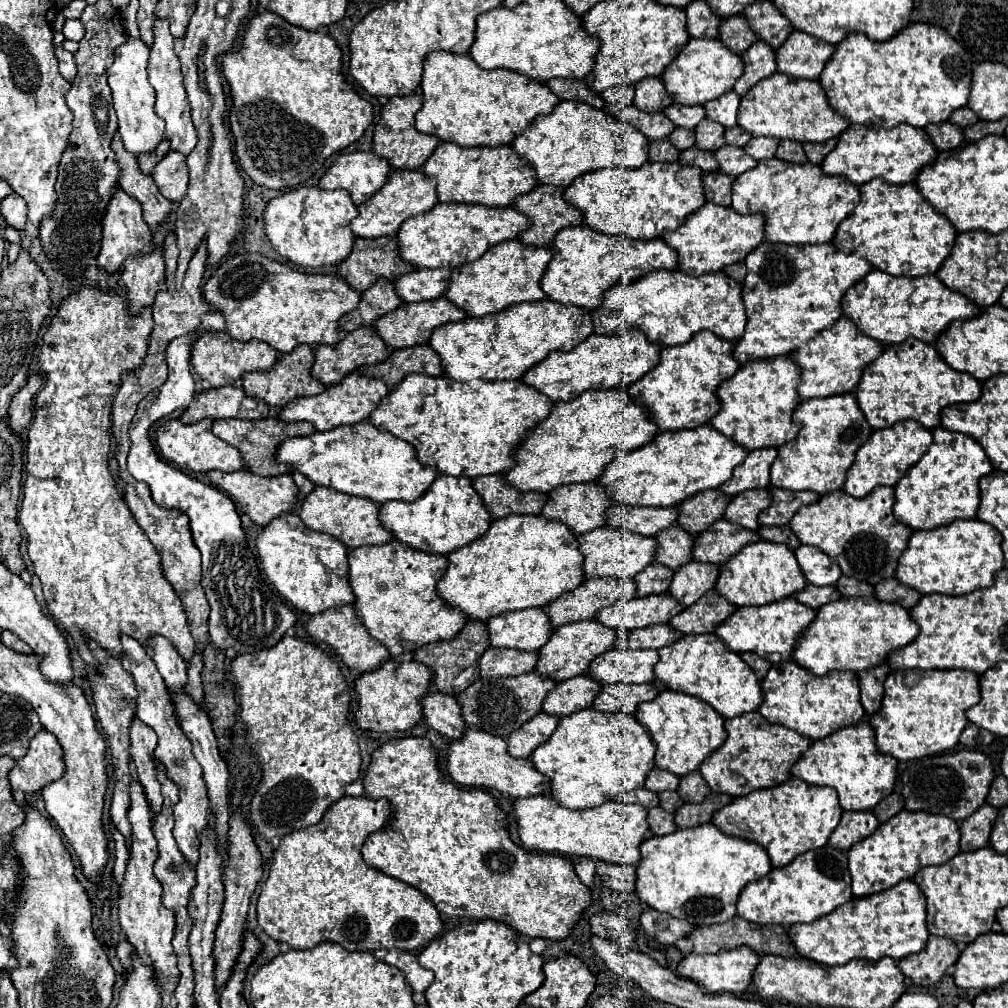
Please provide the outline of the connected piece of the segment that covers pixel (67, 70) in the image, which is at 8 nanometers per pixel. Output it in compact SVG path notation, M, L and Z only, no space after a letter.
M56 47L56 57L60 61L60 75L68 83L72 83L74 77L76 77L76 61L74 61L74 55L68 53L68 51L64 51L62 47Z

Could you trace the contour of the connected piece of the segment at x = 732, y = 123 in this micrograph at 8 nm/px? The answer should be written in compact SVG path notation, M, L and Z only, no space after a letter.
M730 91L728 95L716 99L716 103L704 103L706 115L712 121L722 123L724 127L736 127L736 113L738 113L738 105L740 105L740 95L736 91Z

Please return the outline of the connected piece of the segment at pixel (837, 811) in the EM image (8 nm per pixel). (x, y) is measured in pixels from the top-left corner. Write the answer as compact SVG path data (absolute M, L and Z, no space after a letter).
M790 777L772 789L758 789L746 797L736 797L728 807L714 815L712 823L728 835L760 843L768 849L772 865L784 867L796 855L824 847L840 817L842 807L836 789L808 785L806 781Z

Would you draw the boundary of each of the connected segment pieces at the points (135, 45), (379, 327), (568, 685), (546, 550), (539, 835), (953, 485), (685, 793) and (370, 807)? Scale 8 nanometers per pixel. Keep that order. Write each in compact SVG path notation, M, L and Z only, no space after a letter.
M128 37L128 43L120 45L114 51L114 63L108 67L108 85L112 89L112 99L114 99L114 109L118 115L118 125L120 125L120 135L124 139L124 145L130 153L140 155L140 153L152 153L164 139L164 119L160 119L154 113L154 91L148 81L148 55L150 49L140 41Z
M446 297L440 299L432 299L432 301L420 301L420 303L404 303L402 307L398 307L396 311L380 317L374 327L380 333L380 337L384 339L386 345L390 345L390 349L404 349L404 347L414 347L414 345L422 345L428 343L432 331L440 325L452 323L452 321L462 321L468 315L456 307L452 301L448 301Z
M578 675L568 681L558 683L548 697L544 699L542 709L546 713L552 713L556 717L566 717L572 715L580 709L588 709L594 703L594 697L600 693L602 685L588 677L588 675Z
M508 515L502 519L494 519L484 537L450 553L448 559L450 565L446 569L446 575L438 583L440 597L446 597L446 603L462 609L466 615L470 615L470 619L480 621L488 621L494 615L516 609L546 607L562 593L574 591L586 579L582 569L584 555L578 549L574 531L560 521L548 521L540 515Z
M526 797L514 801L514 819L518 821L520 841L526 849L540 853L560 853L590 857L604 863L636 865L640 861L640 843L648 833L648 811L642 805L608 801L596 809L572 811L548 797Z
M936 427L932 435L934 443L924 459L920 459L920 463L916 463L916 467L912 467L894 487L894 517L914 531L936 529L958 519L976 519L980 505L978 483L994 471L986 451L970 435L954 433L944 427Z
M692 771L692 773L684 775L684 777L680 777L678 793L686 803L700 803L700 801L706 799L710 789L706 791L706 781L700 775L700 771Z
M340 797L322 817L320 823L292 831L274 851L270 875L258 897L258 925L276 941L288 943L292 949L312 949L318 943L334 941L348 951L402 949L414 951L428 945L442 931L442 919L434 903L418 889L388 877L370 867L362 859L362 843L374 831L380 831L390 817L390 801L370 797Z

